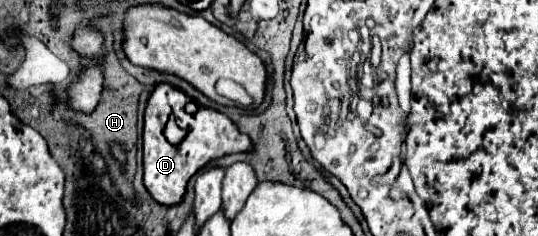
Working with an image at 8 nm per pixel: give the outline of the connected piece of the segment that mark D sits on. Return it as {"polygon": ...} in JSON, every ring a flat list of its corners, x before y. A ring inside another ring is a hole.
{"polygon":[[156,83,144,111,144,185,150,191,150,195,162,203,162,205,176,205,180,203,188,179,204,167,208,161,228,155,228,153,240,153,248,151,252,147,252,141,248,135,240,133,238,127,230,117,226,117,220,111,198,107,194,115,184,111,184,105,188,103,188,95,180,91,178,87,170,83],[174,115,176,123,188,131,188,135,178,143,172,145,164,137,164,125,168,117]]}

